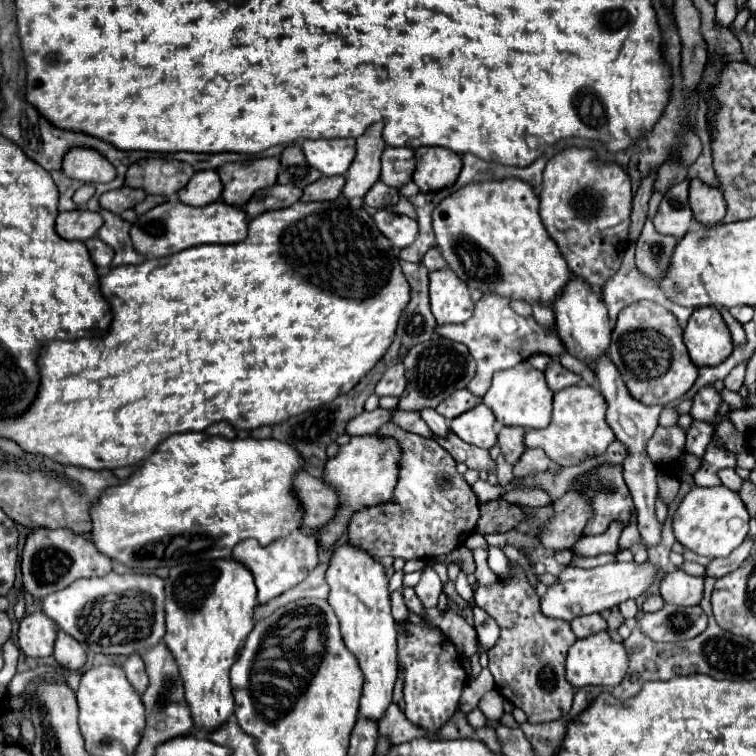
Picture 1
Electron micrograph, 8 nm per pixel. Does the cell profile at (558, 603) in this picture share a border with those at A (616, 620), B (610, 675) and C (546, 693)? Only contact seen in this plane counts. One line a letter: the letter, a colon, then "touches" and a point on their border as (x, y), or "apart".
A: touches (608, 608)
B: apart
C: touches (546, 615)

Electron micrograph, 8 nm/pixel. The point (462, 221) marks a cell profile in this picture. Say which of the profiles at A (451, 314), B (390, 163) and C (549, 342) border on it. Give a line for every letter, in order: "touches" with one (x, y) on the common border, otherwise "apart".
A: touches (459, 278)
B: apart
C: touches (498, 294)

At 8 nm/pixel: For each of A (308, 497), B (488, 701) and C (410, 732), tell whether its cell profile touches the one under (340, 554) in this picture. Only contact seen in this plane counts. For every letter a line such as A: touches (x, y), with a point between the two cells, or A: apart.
A: apart
B: apart
C: touches (385, 712)

